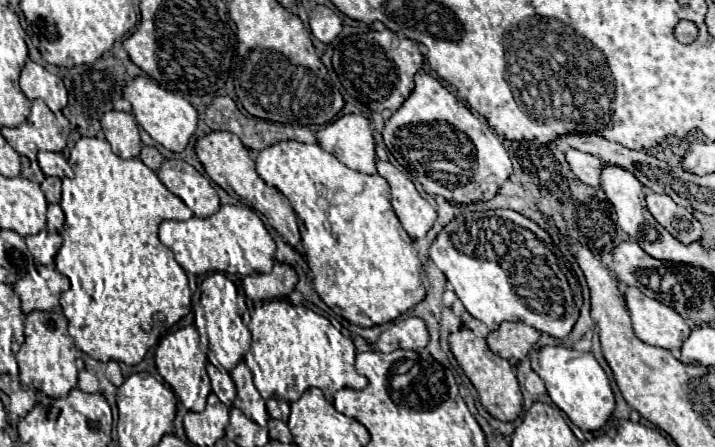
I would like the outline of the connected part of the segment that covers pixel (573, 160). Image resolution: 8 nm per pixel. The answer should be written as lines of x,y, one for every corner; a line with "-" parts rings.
568,149
566,151
566,161
580,181
584,181
586,185
592,185
592,187
600,187
600,179
598,179
600,177
600,167
602,167
600,159
596,159
590,153
584,153
584,151

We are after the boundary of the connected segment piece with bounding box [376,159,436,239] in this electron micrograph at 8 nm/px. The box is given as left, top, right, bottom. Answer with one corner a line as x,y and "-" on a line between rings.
376,159
376,169
378,175
382,175
390,185
390,203
406,233
412,239
422,237
422,233
426,233
436,219
430,203
416,191
414,183
390,161

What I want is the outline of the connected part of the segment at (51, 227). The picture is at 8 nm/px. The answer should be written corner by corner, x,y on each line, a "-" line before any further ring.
48,205
48,231
60,233
64,227
64,211
58,205

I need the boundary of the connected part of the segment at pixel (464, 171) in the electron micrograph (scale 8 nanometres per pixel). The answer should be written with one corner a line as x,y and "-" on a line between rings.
416,73
416,87
386,121
384,143
394,159
422,183
428,195
442,195
450,205
492,199
512,173
512,161
490,125
456,99
436,77

